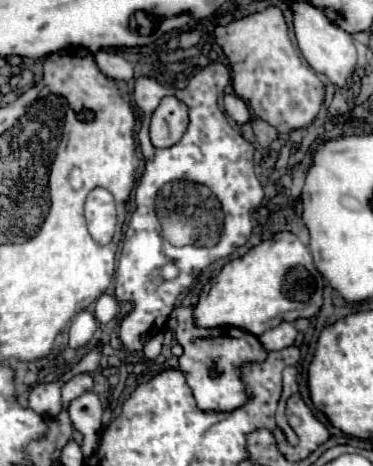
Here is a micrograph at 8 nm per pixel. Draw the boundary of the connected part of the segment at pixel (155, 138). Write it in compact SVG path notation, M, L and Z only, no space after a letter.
M164 97L152 115L150 141L154 147L172 147L188 127L188 109L176 97Z

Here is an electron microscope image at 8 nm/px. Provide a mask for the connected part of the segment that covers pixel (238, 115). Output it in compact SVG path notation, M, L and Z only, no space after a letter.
M224 95L224 109L236 123L244 123L250 119L246 103L236 95Z

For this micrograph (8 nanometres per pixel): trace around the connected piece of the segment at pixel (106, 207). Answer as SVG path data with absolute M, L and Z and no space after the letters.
M92 189L88 193L86 205L86 223L90 235L96 239L100 245L108 245L112 235L114 235L114 225L116 225L116 213L114 213L114 199L110 191L106 189Z

